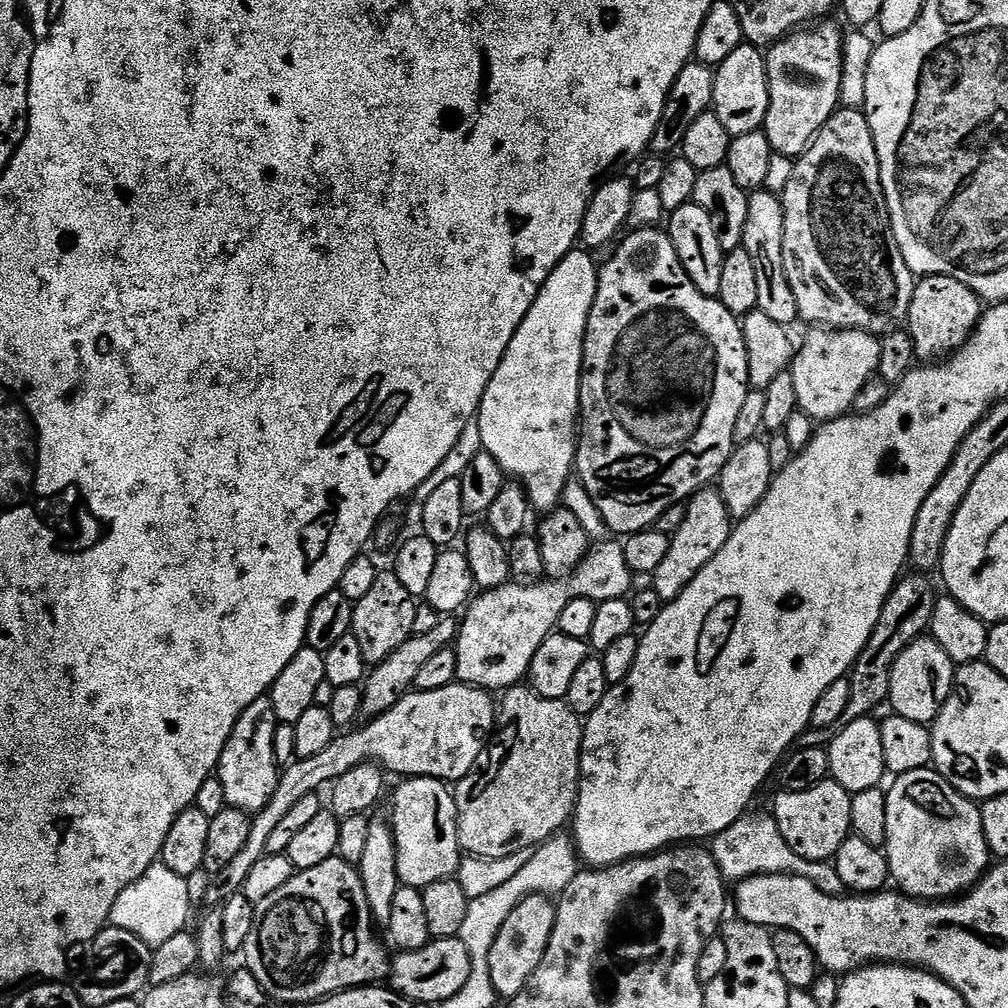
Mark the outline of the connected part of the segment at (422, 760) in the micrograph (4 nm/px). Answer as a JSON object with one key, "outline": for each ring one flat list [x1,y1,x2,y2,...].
{"outline":[[459,682,447,684,438,690,413,690,389,712,371,717,365,723,368,724,365,728,345,731,314,758,296,760,287,765,280,773,280,781,270,802,266,802,264,809,252,816,250,839,246,841,246,846,227,864,226,870,211,877,207,903,212,906,223,905,229,896,241,891,254,862,265,856,266,841,274,831,274,826,282,822,294,802,319,793,324,783,327,785,342,778,346,770,354,770,359,764,374,764,383,768,385,773,397,772,400,778,429,776,431,780,445,782,463,780,481,763,479,760,484,752,484,743,490,740,498,724,497,705,488,696,491,695,483,688,473,688,471,684]]}

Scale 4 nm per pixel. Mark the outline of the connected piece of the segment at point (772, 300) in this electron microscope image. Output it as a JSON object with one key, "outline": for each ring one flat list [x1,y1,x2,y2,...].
{"outline":[[761,190,753,192,748,198,746,210,746,230,744,231,743,248,754,261,755,277,758,281,758,309,774,318,774,322,792,326,798,320,798,302,794,302,794,290,790,290,790,282,784,265,784,202,777,193]]}

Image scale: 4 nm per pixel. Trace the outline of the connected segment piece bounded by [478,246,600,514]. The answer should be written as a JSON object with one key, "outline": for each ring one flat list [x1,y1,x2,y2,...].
{"outline":[[577,246,566,254,566,258,562,258,562,262,558,262,558,266,554,266,550,278,546,278,546,282,542,286,538,298,534,298,534,302,530,306,526,318,518,326,518,330,514,334,514,338,510,342,510,346,506,350,506,354,498,366,498,370,494,370,494,378,490,378,490,386,486,386,486,394,480,403,478,423,480,426,480,433,482,434,482,442,484,443,483,451,489,452,489,454,496,459,498,466,504,473,519,481,524,491,528,493,529,505,531,505,535,511,537,508,540,514,547,514,553,511,553,509,561,503,564,495,564,487,566,487,570,477,573,475,574,465,576,463,578,425,581,418,580,375,582,374,582,362,584,361,584,335,586,334,586,326,588,325,588,315,594,306,594,298,598,290,598,281,600,281,598,264,592,261,592,256,593,253,591,251]]}

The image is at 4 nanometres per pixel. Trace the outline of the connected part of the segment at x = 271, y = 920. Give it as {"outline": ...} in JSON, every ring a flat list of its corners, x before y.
{"outline":[[337,854,326,858,326,862,318,862,318,866,299,869,296,875,290,878,290,882,286,882,286,886,282,886,282,890,277,890,276,893,270,894,270,898,262,898,262,902,258,902,255,906,254,927,250,930,250,938,246,938,242,949,243,963,250,970,250,974,254,974,254,978,262,986,262,990,266,994,270,994,274,999,286,1002,289,1006,303,1006,306,1002,321,1000,330,994,341,992,347,988,361,988,363,984,374,984,383,981,383,976,385,979,389,975,389,949,387,947,384,949,380,945,379,938,376,937,375,930,377,931,377,929,374,927,374,921,370,914,370,906,366,902,366,890,362,890,359,871,353,865,347,864,340,855]]}

